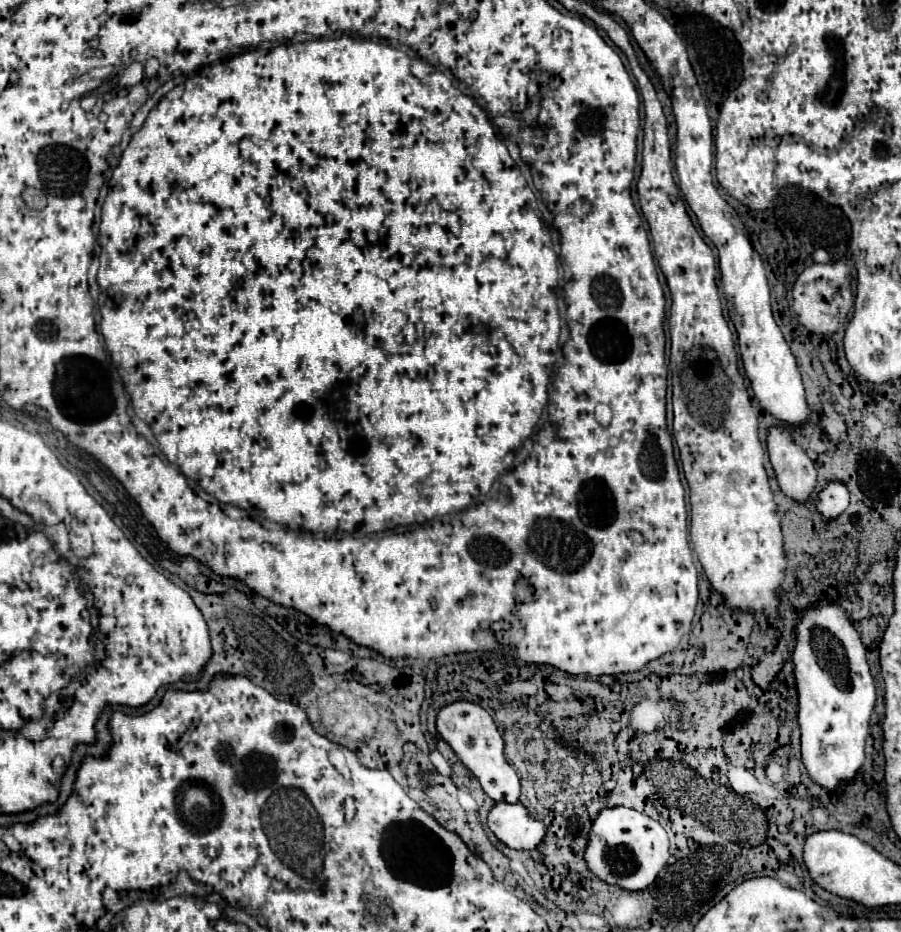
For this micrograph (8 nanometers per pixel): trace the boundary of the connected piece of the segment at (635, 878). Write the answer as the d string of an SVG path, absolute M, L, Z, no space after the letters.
M630 807L602 809L594 819L588 837L590 841L584 851L586 867L604 883L618 885L626 891L646 889L668 863L668 835L664 827L646 813Z

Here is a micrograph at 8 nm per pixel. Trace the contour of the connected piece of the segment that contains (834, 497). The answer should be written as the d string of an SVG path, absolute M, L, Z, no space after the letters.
M828 481L828 485L820 489L814 497L814 507L826 521L838 519L846 511L848 503L850 503L850 493L846 485L840 481Z

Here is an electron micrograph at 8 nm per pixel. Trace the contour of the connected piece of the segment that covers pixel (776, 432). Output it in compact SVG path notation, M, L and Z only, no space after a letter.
M770 427L766 445L780 491L796 501L806 501L816 487L816 469L812 459L800 445L796 445L786 427Z

